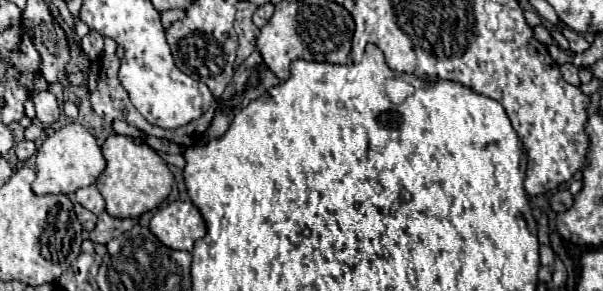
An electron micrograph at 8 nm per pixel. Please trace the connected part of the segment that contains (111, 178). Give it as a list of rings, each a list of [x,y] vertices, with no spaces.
[[[111,135],[101,147],[107,161],[105,171],[97,179],[97,189],[107,203],[107,213],[117,219],[135,219],[147,211],[157,209],[171,193],[173,173],[167,163],[145,143],[135,143],[127,135]]]

